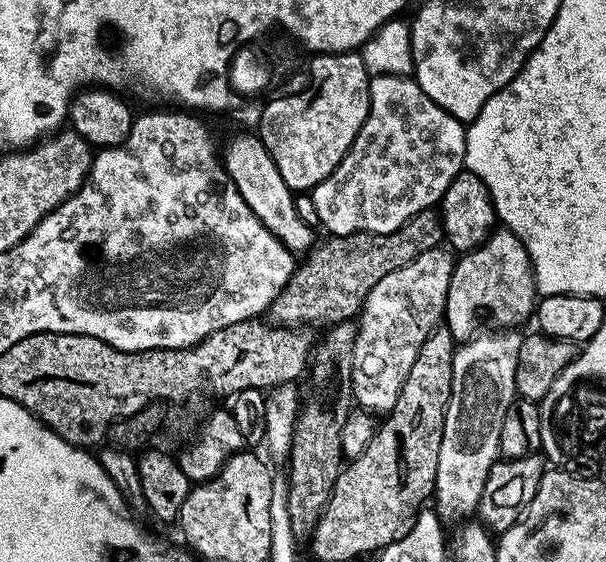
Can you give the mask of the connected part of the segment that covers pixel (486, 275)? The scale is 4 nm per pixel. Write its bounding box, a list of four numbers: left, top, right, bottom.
[444,230,535,341]

